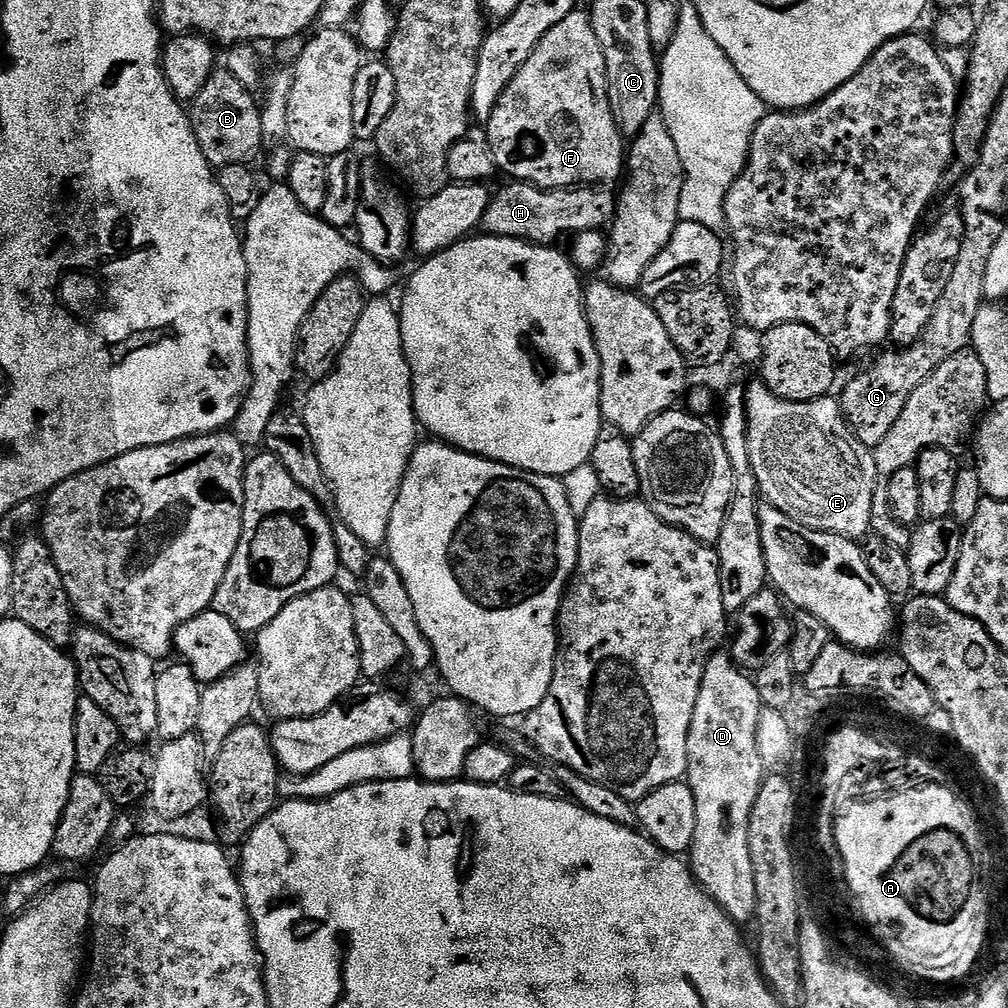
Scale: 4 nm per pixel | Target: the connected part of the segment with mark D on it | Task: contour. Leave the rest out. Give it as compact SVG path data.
M720 650L708 659L706 670L702 674L702 686L698 690L698 702L694 706L694 718L690 722L690 734L688 735L688 771L686 773L686 783L692 787L694 802L696 803L696 825L694 826L694 838L690 849L690 867L692 875L695 876L697 884L708 893L718 907L737 926L744 926L747 920L751 921L756 914L756 887L754 886L754 862L750 858L750 846L748 845L748 827L750 826L750 814L754 810L754 802L758 798L760 788L765 782L766 765L758 754L758 718L762 711L762 705L758 698L755 679L745 669L738 667L732 661L731 655L727 651Z

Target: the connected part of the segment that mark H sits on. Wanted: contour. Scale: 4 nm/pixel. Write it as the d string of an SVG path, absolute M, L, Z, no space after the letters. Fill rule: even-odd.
M509 183L509 188L504 188L500 193L493 195L488 201L488 209L482 221L482 228L487 235L501 236L502 238L525 240L527 244L552 246L563 236L574 238L583 232L599 232L607 229L616 214L617 197L612 196L604 186L577 186L575 188L553 188L545 190L536 188L533 184Z

